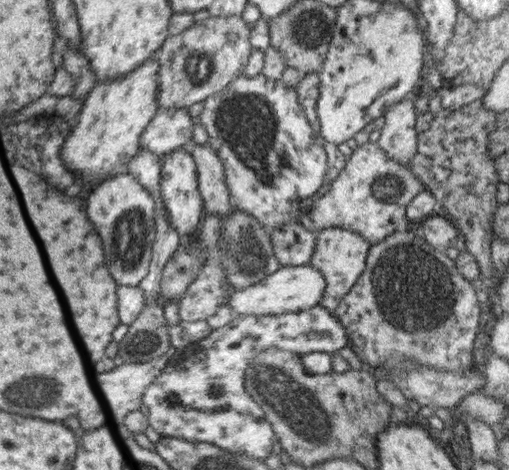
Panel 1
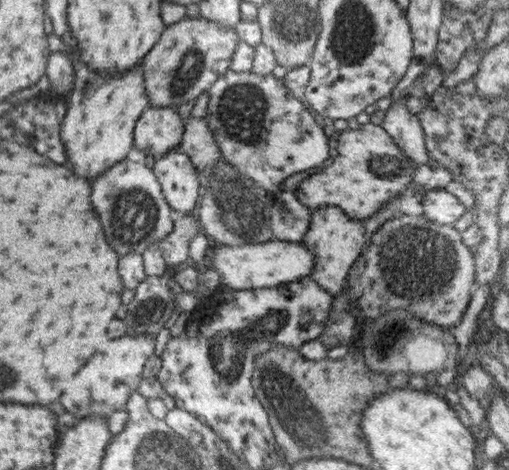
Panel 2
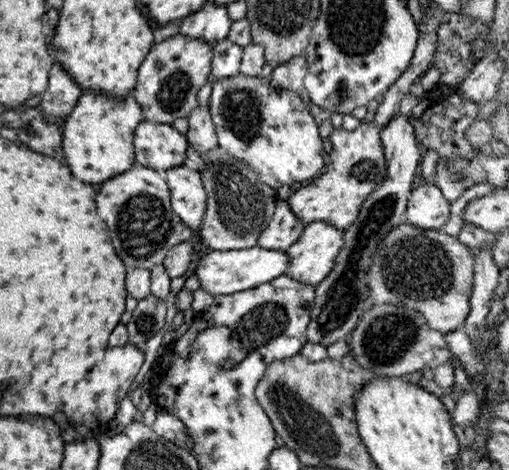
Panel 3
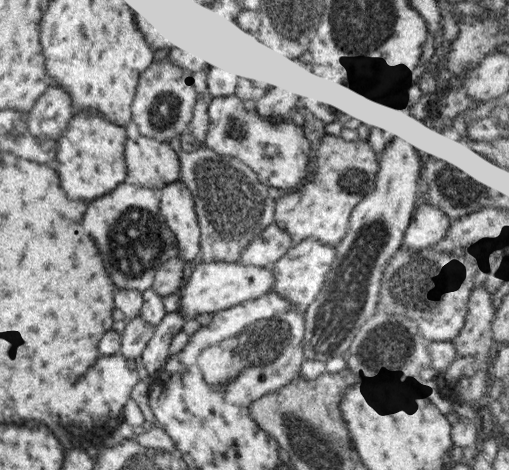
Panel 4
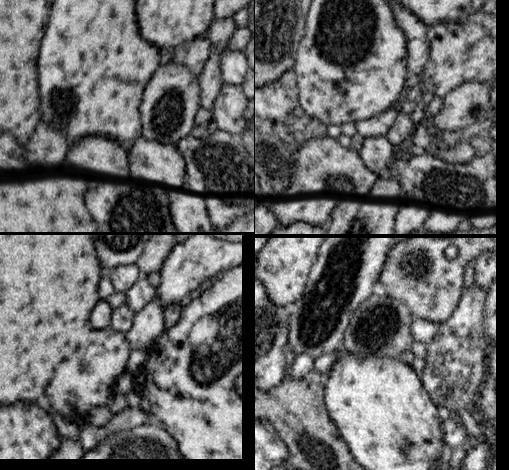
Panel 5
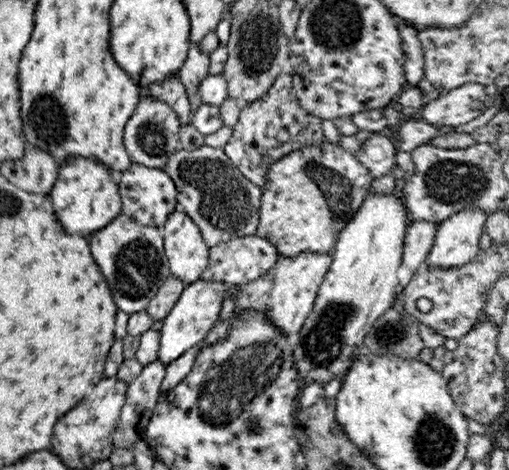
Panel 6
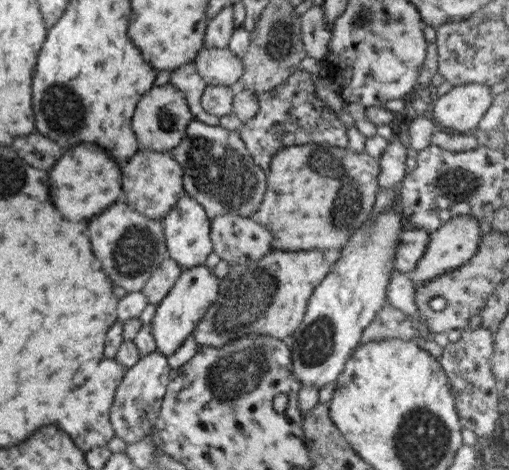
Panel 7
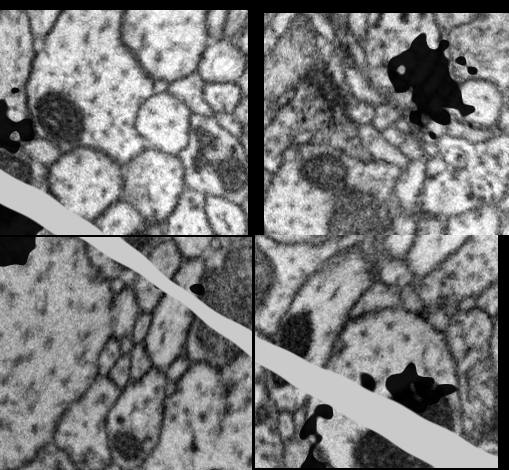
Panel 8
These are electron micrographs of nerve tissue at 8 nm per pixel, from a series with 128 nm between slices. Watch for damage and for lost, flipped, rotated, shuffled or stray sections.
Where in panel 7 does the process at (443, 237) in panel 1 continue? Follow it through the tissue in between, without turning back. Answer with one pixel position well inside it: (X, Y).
(412, 243)

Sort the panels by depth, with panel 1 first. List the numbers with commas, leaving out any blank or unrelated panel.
1, 2, 3, 4, 5, 6, 7, 8

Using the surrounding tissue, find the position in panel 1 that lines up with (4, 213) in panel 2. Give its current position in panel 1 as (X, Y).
(17, 232)

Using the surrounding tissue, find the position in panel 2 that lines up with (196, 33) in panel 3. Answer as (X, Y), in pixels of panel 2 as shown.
(209, 29)

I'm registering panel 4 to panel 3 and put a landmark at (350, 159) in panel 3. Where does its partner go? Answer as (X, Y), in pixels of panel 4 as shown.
(347, 166)

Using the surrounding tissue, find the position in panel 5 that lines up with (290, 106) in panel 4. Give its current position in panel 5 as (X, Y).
(284, 103)

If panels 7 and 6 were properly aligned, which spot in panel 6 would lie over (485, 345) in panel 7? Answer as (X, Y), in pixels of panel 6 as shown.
(489, 350)

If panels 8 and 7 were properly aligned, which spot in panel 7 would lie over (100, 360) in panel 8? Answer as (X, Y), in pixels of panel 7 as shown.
(102, 350)

